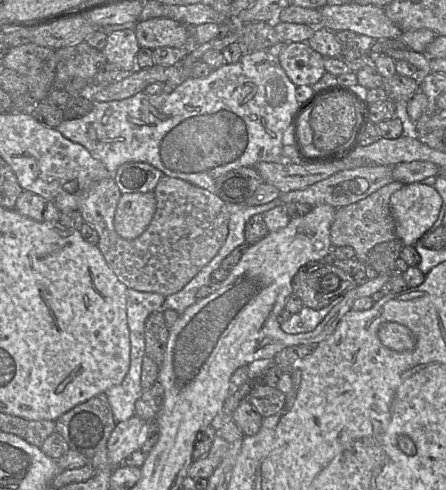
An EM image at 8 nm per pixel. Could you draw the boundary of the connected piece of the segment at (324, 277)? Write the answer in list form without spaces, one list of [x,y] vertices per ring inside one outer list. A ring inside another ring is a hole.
[[[311,261],[303,265],[292,279],[293,294],[299,297],[304,306],[312,309],[322,309],[335,298],[343,296],[358,285],[354,278],[333,264],[322,261]]]

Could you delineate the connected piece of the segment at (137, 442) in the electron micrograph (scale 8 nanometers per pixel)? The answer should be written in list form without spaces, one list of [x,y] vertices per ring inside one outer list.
[[[136,415],[116,423],[107,443],[108,459],[113,468],[123,464],[124,459],[141,449],[147,432],[147,422]]]

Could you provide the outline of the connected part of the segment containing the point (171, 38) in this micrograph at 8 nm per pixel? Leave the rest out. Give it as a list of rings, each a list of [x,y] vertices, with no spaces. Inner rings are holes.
[[[151,18],[135,23],[134,32],[140,47],[154,50],[159,47],[186,48],[188,27],[171,18]]]

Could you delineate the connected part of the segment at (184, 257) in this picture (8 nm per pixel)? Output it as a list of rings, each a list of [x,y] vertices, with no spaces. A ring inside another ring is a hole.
[[[163,175],[153,192],[157,201],[155,214],[146,230],[136,239],[126,240],[115,230],[114,216],[122,192],[112,177],[96,182],[85,191],[78,211],[83,220],[97,231],[99,236],[97,246],[109,267],[123,284],[137,291],[169,296],[188,284],[218,253],[228,235],[230,213],[227,203],[219,196],[179,178]]]

